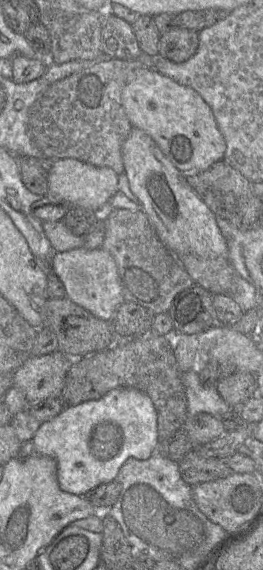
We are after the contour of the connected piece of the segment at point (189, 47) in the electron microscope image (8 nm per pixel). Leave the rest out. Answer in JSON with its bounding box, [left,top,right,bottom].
[159,27,198,63]

